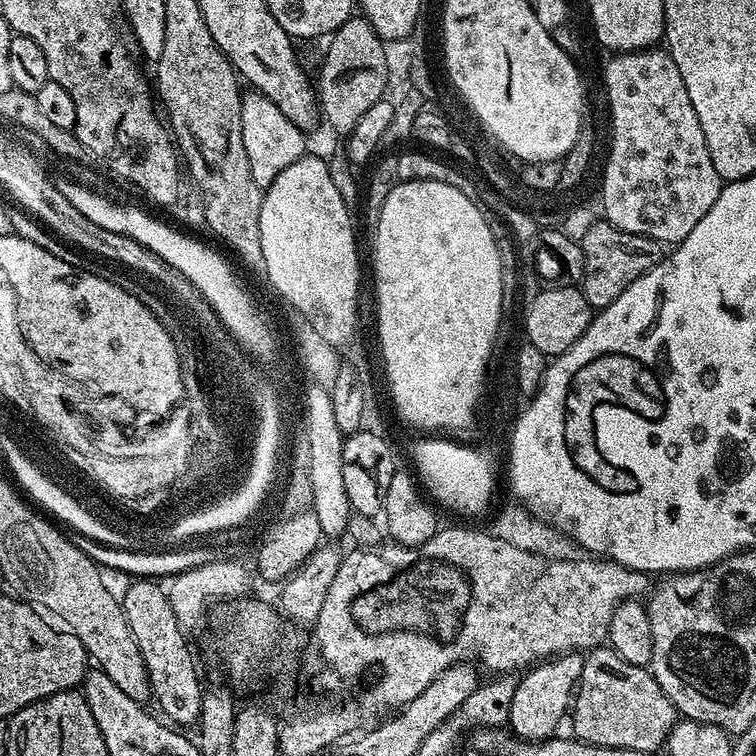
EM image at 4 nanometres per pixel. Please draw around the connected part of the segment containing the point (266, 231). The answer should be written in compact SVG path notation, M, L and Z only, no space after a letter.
M305 154L301 160L294 162L290 166L286 166L286 170L282 170L282 174L278 174L278 178L274 178L274 182L270 187L263 189L263 200L261 202L261 217L258 218L261 226L262 255L265 259L263 271L268 274L268 280L272 283L272 288L293 308L294 311L300 312L305 325L316 327L316 332L320 332L320 336L328 336L328 340L332 340L332 344L344 344L344 340L348 340L348 336L352 336L352 296L356 296L356 263L360 252L356 247L356 232L352 229L353 213L348 208L346 202L342 200L342 196L338 194L338 189L334 186L334 181L330 178L330 170L328 169L327 159Z

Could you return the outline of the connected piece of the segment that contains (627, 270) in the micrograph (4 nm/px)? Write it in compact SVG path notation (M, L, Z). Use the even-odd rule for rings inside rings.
M603 218L593 222L578 243L584 255L584 276L578 287L593 310L610 306L610 302L614 302L614 298L618 298L618 294L630 286L630 282L653 268L662 256L662 248L657 241L638 234L620 232Z

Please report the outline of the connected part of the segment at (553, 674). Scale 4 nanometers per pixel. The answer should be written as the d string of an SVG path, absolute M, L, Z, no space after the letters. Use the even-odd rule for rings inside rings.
M565 653L564 655L533 665L520 676L516 683L514 696L510 702L508 726L513 735L524 740L545 740L553 735L563 714L567 713L572 697L579 681L584 656L581 653Z

